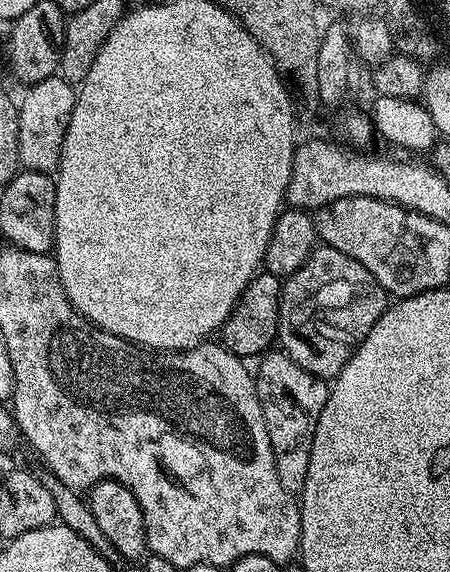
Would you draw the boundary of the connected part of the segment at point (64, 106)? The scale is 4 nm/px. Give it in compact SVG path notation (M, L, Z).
M56 74L41 82L30 85L19 102L18 158L20 167L30 172L52 173L58 169L61 146L64 144L65 130L72 116L75 97L74 85L62 75Z

